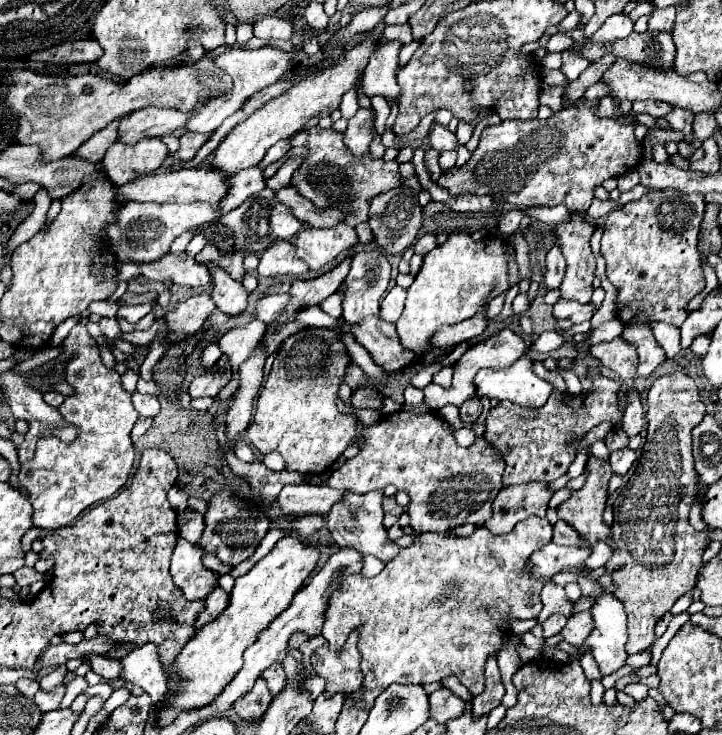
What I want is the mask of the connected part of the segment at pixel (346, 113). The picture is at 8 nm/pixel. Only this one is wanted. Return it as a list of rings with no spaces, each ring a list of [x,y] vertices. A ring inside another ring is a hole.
[[[350,88],[344,96],[342,96],[342,102],[340,102],[340,112],[344,118],[352,118],[358,110],[358,102],[356,102],[356,90],[358,88]]]

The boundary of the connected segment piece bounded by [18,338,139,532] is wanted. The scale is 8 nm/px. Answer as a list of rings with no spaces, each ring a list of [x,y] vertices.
[[[66,338],[60,344],[60,350],[62,354],[68,356],[68,360],[64,362],[68,364],[64,376],[66,376],[66,382],[74,388],[74,394],[66,396],[66,400],[58,406],[58,410],[68,424],[78,428],[78,436],[70,444],[64,444],[60,438],[52,434],[42,436],[36,444],[34,458],[28,464],[24,464],[18,474],[20,490],[28,492],[28,498],[32,500],[32,506],[34,506],[34,514],[32,514],[34,526],[44,528],[46,532],[54,532],[62,526],[68,526],[84,508],[88,508],[94,502],[112,498],[128,482],[132,462],[134,462],[134,448],[132,448],[130,433],[134,422],[139,417],[130,400],[132,394],[122,388],[120,374],[102,364],[98,346],[78,346],[70,338]]]

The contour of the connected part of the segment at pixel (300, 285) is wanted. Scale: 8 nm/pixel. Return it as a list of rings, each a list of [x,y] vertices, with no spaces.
[[[344,258],[336,268],[332,268],[330,272],[326,272],[322,276],[316,276],[310,280],[296,278],[290,288],[292,300],[286,308],[286,316],[280,316],[276,322],[290,322],[292,320],[290,314],[294,314],[294,310],[320,304],[324,298],[328,298],[330,294],[334,294],[338,290],[338,286],[342,284],[342,280],[348,272],[350,272],[350,258]]]

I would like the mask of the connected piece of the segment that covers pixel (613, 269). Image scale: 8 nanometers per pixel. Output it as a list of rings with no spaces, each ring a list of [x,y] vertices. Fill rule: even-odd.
[[[646,192],[640,200],[628,202],[608,214],[604,222],[606,230],[602,236],[602,254],[606,258],[606,276],[618,288],[616,314],[624,324],[668,322],[682,326],[688,318],[686,304],[704,290],[700,256],[696,250],[704,206],[704,198],[696,194],[680,196],[678,192]]]

